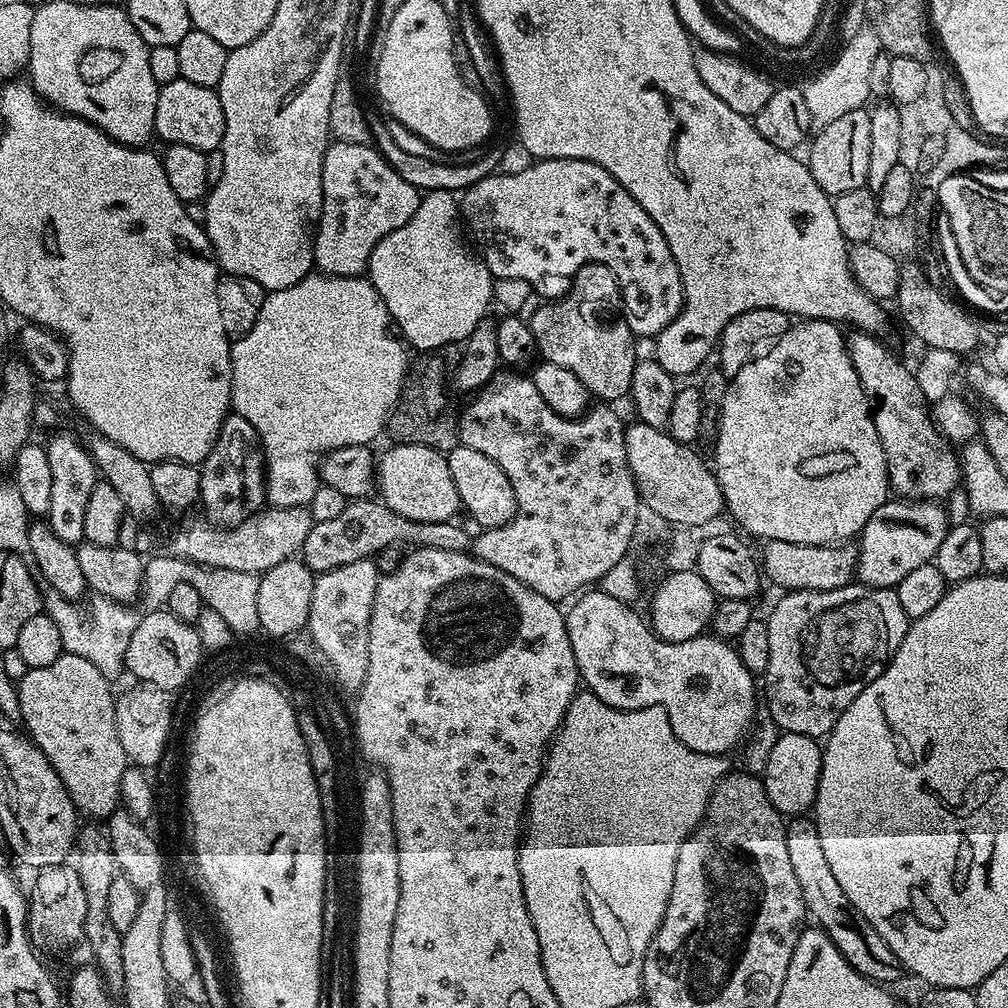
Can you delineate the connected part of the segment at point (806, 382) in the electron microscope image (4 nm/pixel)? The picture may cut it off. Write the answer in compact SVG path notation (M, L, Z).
M831 320L793 323L786 330L786 334L782 334L780 339L775 341L774 346L748 360L746 366L742 366L742 370L738 370L738 374L729 379L726 398L720 404L720 426L716 430L714 443L716 443L714 471L718 486L724 495L727 515L732 515L749 532L747 533L749 537L761 536L761 541L764 542L781 540L795 544L843 544L859 537L866 522L870 522L870 514L874 514L878 506L882 506L890 499L886 454L882 450L878 430L874 426L872 407L869 406L866 394L862 390L858 370L854 370L845 333Z

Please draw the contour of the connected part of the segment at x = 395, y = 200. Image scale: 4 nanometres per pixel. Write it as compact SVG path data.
M333 139L322 162L322 214L316 225L316 238L312 241L312 259L315 267L326 276L363 277L368 270L368 259L374 246L386 234L406 226L418 210L421 189L410 186L406 178L371 143L359 144L353 140Z

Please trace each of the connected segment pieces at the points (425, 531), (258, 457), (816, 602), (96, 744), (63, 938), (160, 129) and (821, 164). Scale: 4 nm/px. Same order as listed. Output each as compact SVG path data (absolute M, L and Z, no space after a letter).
M352 498L334 518L313 523L310 534L306 534L302 559L313 574L319 574L338 566L348 566L350 562L379 557L379 552L384 552L395 544L405 544L405 549L408 550L433 548L467 552L473 539L473 533L468 533L460 522L414 522L390 510L379 499Z
M230 414L224 419L218 438L204 463L199 465L199 470L200 504L204 508L203 515L211 523L233 528L265 507L264 448L260 444L258 430L254 430L246 418Z
M853 582L845 588L838 590L826 590L825 592L789 592L785 591L784 596L772 608L772 613L766 616L766 623L770 630L770 662L766 665L766 670L762 674L762 696L768 699L767 715L774 721L780 732L793 732L794 734L806 734L817 738L827 737L832 727L838 722L838 718L862 694L862 690L878 674L882 674L885 664L891 660L892 656L898 650L902 638L908 632L910 617L906 610L902 610L902 602L898 602L898 594L895 588L867 588L865 584Z
M59 656L50 666L38 666L28 669L28 673L18 682L16 693L20 703L19 719L24 720L27 735L33 744L46 754L50 766L62 778L70 794L72 804L81 817L100 822L112 815L121 803L120 783L124 769L129 767L128 755L118 742L116 729L116 701L113 685L98 672L98 667L85 658Z
M55 864L42 867L35 873L31 890L28 890L28 934L32 945L39 951L62 952L84 937L86 922L86 894L75 867Z
M181 79L163 85L158 94L158 106L154 110L154 126L156 127L155 135L161 136L165 145L192 146L204 153L217 151L224 137L224 115L219 91L206 86L194 86L194 82L186 82Z
M867 107L850 110L842 118L823 125L820 132L811 137L812 149L806 155L806 163L814 182L827 196L836 197L850 190L858 190L868 183L870 170L870 111Z

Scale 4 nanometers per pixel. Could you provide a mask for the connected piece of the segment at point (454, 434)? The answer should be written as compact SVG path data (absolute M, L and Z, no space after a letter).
M429 355L425 364L411 365L400 399L386 421L386 432L397 444L421 444L447 454L458 444L458 408L448 397L450 388L444 385L444 364L436 356L439 355Z

